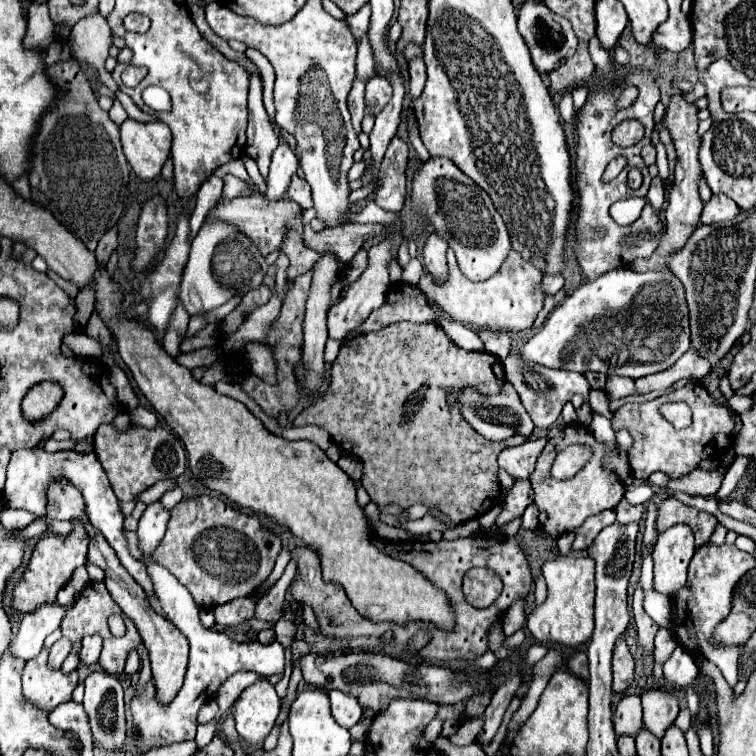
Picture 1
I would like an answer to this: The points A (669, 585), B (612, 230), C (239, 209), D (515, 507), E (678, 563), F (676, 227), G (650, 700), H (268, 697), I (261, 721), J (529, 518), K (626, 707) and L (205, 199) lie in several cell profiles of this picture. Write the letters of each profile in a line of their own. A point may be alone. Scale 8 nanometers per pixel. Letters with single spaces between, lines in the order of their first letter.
A E
B
C
D
F
G
H I
J
K
L

